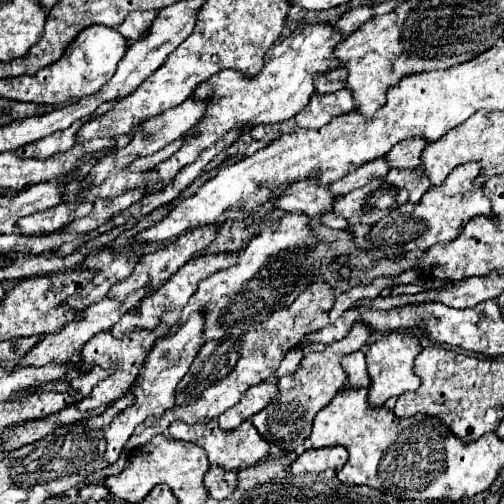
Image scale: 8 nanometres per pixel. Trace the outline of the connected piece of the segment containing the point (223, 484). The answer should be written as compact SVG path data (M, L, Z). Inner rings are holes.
M211 467L205 475L205 487L209 497L227 499L237 487L237 471L225 471L221 467Z

